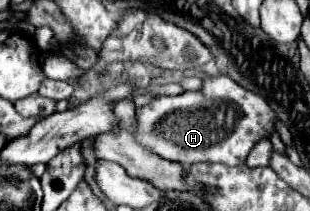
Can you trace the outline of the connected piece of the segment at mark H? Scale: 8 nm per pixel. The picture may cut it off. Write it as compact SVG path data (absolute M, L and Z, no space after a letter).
M229 77L205 79L201 91L161 97L135 109L135 141L159 157L183 165L193 163L243 163L255 141L273 129L275 113L259 95L245 91Z

